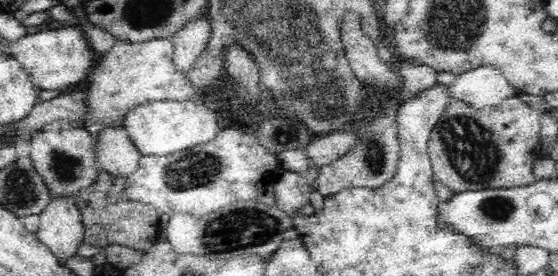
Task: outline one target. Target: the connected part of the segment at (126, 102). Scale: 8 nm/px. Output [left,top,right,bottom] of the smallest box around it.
[81,34,201,147]

